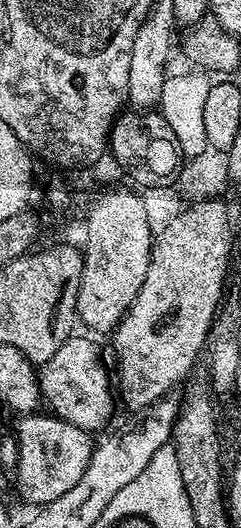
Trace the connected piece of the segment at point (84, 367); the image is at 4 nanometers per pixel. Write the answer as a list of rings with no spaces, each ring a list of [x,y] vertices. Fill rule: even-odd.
[[[72,334],[61,350],[57,350],[57,354],[53,354],[53,358],[49,358],[49,362],[38,369],[39,395],[60,420],[84,428],[86,432],[99,434],[115,412],[117,396],[111,393],[113,380],[107,377],[107,368],[99,357],[98,346],[79,335]]]

